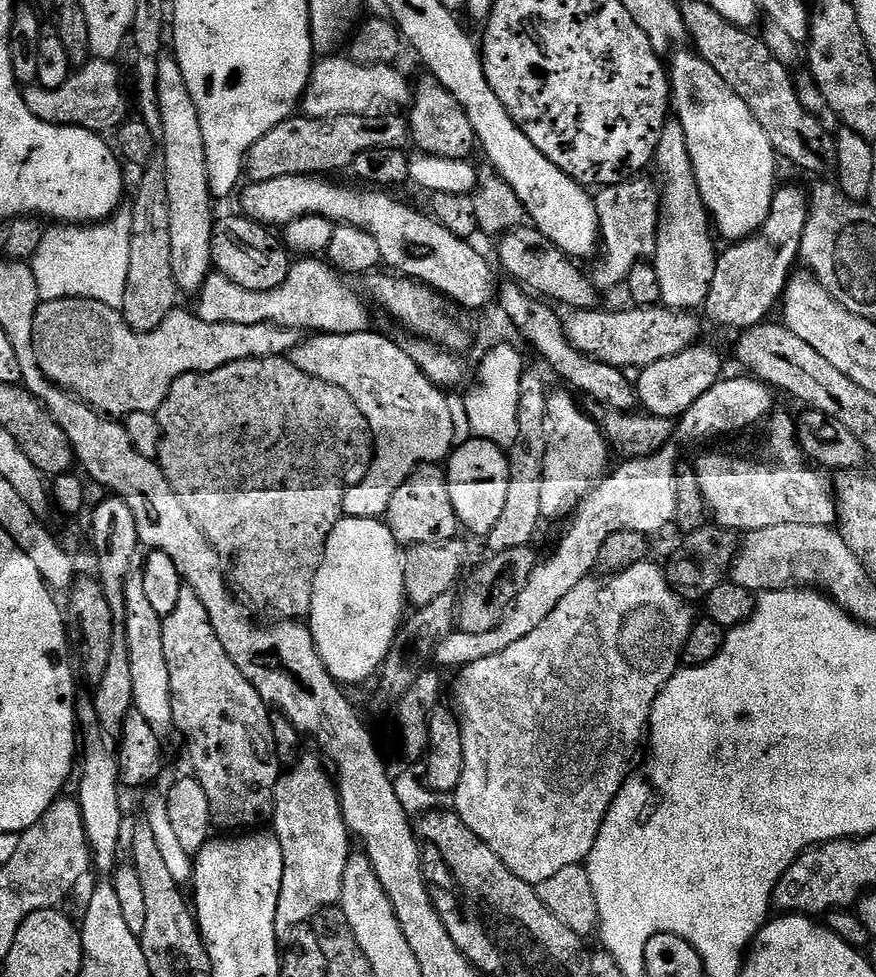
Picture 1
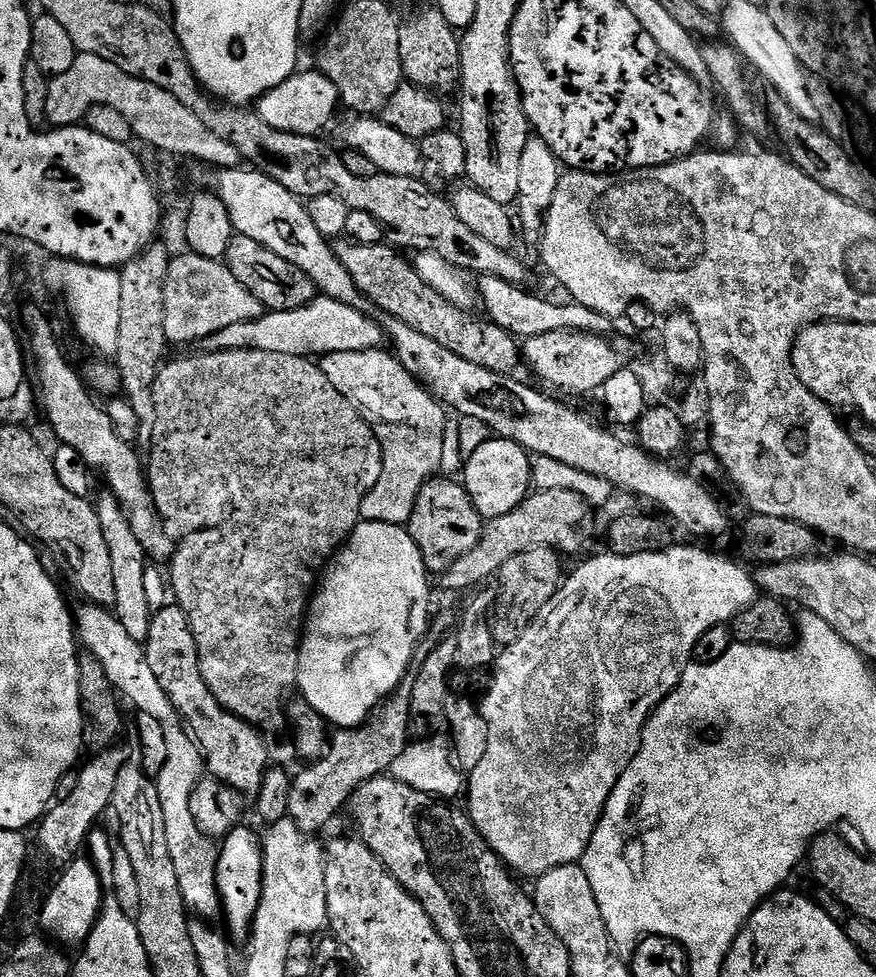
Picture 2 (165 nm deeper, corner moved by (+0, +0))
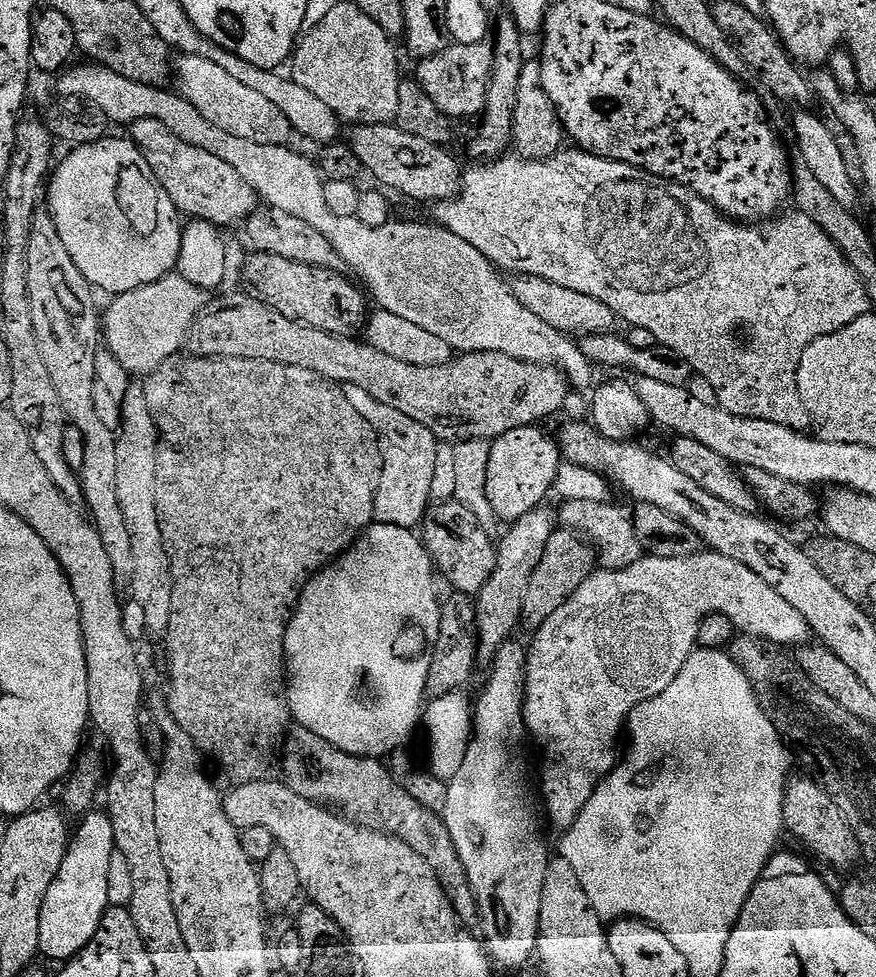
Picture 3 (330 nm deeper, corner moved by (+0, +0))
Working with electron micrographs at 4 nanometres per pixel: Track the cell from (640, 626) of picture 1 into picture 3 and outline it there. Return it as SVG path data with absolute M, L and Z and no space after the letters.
M701 550L695 556L679 556L678 558L658 558L657 556L645 555L638 562L631 564L629 568L597 570L592 573L590 578L586 578L586 582L582 582L582 586L578 586L578 590L567 602L558 606L558 610L554 610L554 614L550 614L550 618L546 618L546 622L541 628L535 629L533 636L536 637L533 638L532 645L529 643L526 648L528 662L524 666L524 726L527 735L531 739L533 736L544 747L544 769L540 772L540 792L544 795L544 808L548 811L548 816L552 819L554 827L566 830L572 826L578 818L578 814L582 814L586 802L590 802L590 798L596 793L599 784L607 780L608 775L618 763L616 747L619 746L620 740L622 744L622 733L625 731L628 716L642 702L646 702L650 698L658 698L658 694L662 694L662 690L666 690L666 686L670 686L670 682L674 682L674 678L678 678L682 666L691 658L696 648L698 626L702 622L702 618L709 616L712 612L726 614L736 623L737 629L741 633L755 636L761 640L771 640L772 643L781 646L803 645L810 636L810 629L802 618L802 614L798 614L798 610L794 610L794 606L790 606L790 602L786 602L786 598L782 598L782 594L774 591L765 580L758 578L758 574L754 574L746 566L711 550Z

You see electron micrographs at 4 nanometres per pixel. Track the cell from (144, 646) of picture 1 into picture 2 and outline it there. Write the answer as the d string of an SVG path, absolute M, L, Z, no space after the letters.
M104 490L100 497L95 497L98 522L102 526L102 535L106 537L106 547L110 549L110 562L114 565L114 602L111 607L116 613L118 622L126 626L126 634L141 642L148 639L152 611L146 602L145 575L150 567L148 555L142 550L142 542L138 542L134 530L130 530L130 522L126 522L126 514L114 493Z

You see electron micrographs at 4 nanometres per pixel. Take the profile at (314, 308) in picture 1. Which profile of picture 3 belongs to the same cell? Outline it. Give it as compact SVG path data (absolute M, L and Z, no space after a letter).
M173 274L162 277L158 282L119 293L113 300L116 301L109 306L108 312L106 308L102 316L103 343L127 372L140 378L158 370L162 362L173 359L179 353L176 351L185 347L188 333L192 331L200 311L210 303L210 296L205 289Z

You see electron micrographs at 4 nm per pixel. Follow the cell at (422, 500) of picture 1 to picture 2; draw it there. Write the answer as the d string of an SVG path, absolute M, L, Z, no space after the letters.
M433 478L418 490L414 512L410 514L406 527L414 538L429 573L439 574L454 566L454 562L458 562L462 554L478 544L485 523L459 479Z

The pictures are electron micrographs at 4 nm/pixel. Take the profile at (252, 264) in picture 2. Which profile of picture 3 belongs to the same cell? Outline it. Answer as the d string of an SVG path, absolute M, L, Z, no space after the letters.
M257 252L247 257L244 264L244 280L248 283L247 291L258 302L286 314L286 318L296 320L318 330L326 330L335 336L352 336L365 327L369 315L369 301L361 285L347 280L343 271L334 268L315 268L302 266L302 262L290 262L274 254Z

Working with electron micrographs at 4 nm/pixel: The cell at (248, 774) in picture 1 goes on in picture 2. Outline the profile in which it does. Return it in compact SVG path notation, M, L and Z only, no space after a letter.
M168 602L164 608L153 612L148 639L143 641L148 664L154 669L166 698L175 706L176 713L200 746L204 766L209 777L230 785L245 797L255 797L262 786L262 778L269 767L268 744L259 727L247 724L242 718L230 714L210 694L210 686L202 678L198 662L198 646L190 630L190 622L179 604Z

